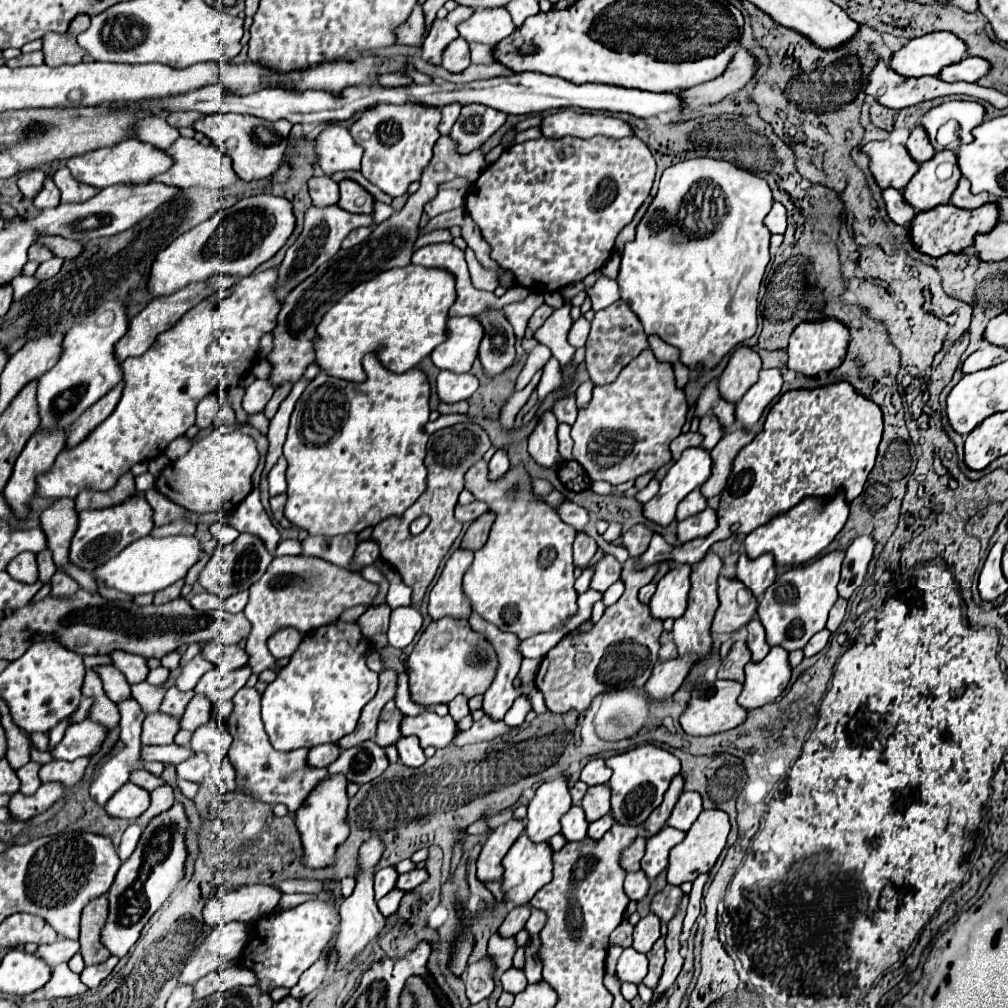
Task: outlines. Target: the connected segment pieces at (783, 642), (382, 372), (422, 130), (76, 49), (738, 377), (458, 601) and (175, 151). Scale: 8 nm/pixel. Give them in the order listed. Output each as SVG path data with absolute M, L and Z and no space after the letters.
M836 550L814 560L812 564L794 566L782 572L774 580L774 584L762 594L762 598L758 600L756 614L766 630L766 642L770 646L782 646L788 652L802 650L816 632L824 630L828 612L838 600L836 584L840 580L842 560L844 552Z
M374 354L364 356L364 370L368 374L368 380L362 384L354 384L354 382L346 382L340 378L332 378L324 372L320 372L302 392L302 396L296 402L296 408L292 412L290 418L290 428L288 428L288 438L284 442L284 458L288 460L288 470L286 470L286 506L284 506L284 514L286 518L292 522L292 526L306 530L310 536L338 536L338 534L348 534L348 532L362 532L364 528L376 526L378 522L390 518L390 516L402 516L402 512L406 512L406 508L410 504L414 504L422 492L426 490L426 466L424 466L424 456L426 456L426 442L428 442L428 434L424 430L428 416L430 416L430 406L428 406L428 398L430 398L430 384L424 372L420 372L418 368L412 368L404 374L394 374L390 370L386 370L378 358Z
M380 104L362 112L360 120L350 128L350 134L364 148L360 170L364 178L392 198L402 196L412 182L420 180L422 170L430 164L432 148L440 138L438 124L440 108L422 104Z
M78 16L66 34L46 34L44 36L44 64L46 66L62 66L62 64L78 64L84 58L84 50L78 46L76 38L90 26L88 16Z
M748 346L736 348L728 360L728 366L718 378L720 398L730 404L736 404L758 380L758 372L760 372L758 352Z
M458 548L448 562L444 564L444 570L430 590L430 604L428 614L438 620L442 616L452 618L468 618L470 616L470 602L462 592L462 576L466 568L470 566L474 554L470 550Z
M178 138L170 148L164 150L164 154L168 154L174 162L172 162L170 170L166 170L166 174L158 174L158 178L154 178L154 182L176 186L182 190L182 188L190 188L196 184L202 184L204 188L226 188L238 180L238 176L232 170L230 158L226 154L222 154L214 144L202 146L194 138Z

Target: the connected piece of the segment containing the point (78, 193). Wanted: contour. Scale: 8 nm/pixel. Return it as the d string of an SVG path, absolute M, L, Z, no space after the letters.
M60 166L54 174L54 184L58 186L60 194L62 194L62 202L84 202L92 196L96 196L100 190L94 186L86 186L82 182L76 182L70 174L70 170L66 166Z

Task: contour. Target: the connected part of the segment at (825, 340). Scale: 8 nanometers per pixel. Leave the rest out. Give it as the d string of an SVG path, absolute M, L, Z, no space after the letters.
M834 318L826 322L802 322L790 336L788 344L788 368L794 372L800 372L808 378L818 376L820 372L830 372L838 368L846 356L846 344L848 344L848 330Z

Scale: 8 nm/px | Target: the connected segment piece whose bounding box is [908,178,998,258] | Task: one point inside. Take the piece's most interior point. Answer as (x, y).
(944, 229)

